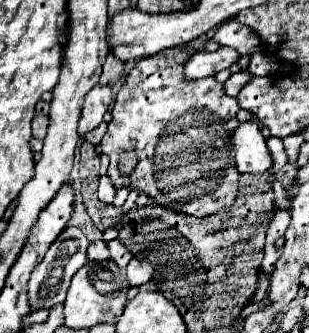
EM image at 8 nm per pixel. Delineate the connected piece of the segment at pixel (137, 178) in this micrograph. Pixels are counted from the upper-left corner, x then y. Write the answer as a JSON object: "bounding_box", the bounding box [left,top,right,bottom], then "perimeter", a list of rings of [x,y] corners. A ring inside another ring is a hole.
{"bounding_box":[101,49,239,207],"perimeter":[[[169,49],[137,61],[135,67],[125,77],[121,91],[117,93],[115,107],[113,107],[113,121],[109,123],[107,133],[101,139],[101,149],[111,159],[107,175],[113,179],[113,185],[137,187],[141,193],[147,193],[153,199],[153,203],[167,205],[167,207],[199,195],[199,187],[187,187],[185,183],[195,183],[205,179],[205,183],[213,185],[215,189],[215,183],[221,177],[221,169],[233,165],[233,149],[229,145],[229,133],[233,133],[237,125],[235,115],[239,111],[239,103],[235,97],[225,95],[223,83],[217,83],[215,79],[189,81],[181,77],[181,63],[185,63],[187,59],[189,59],[187,53],[179,49]],[[131,149],[137,151],[137,167],[131,175],[121,177],[119,157]]]}

